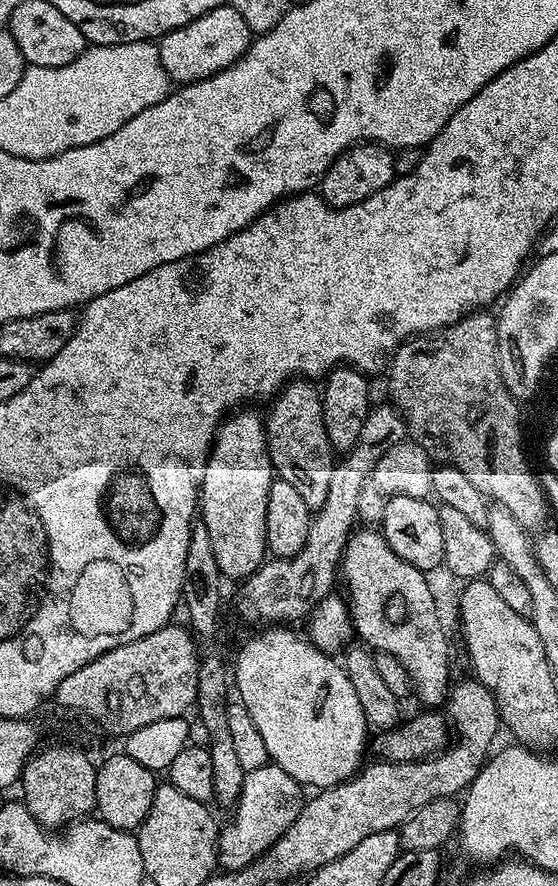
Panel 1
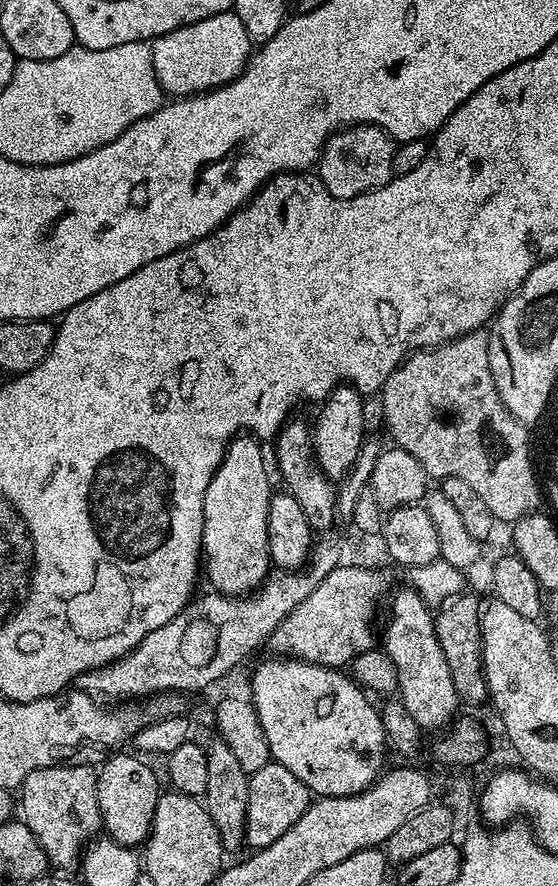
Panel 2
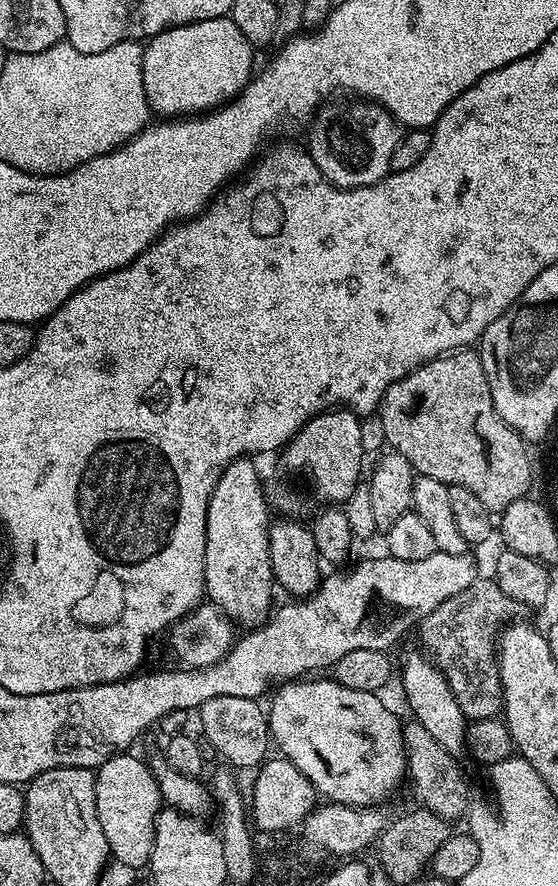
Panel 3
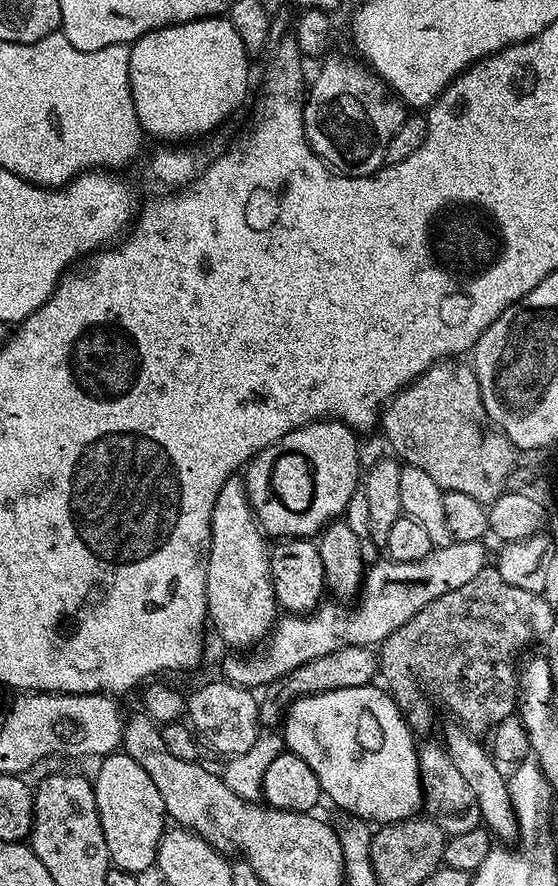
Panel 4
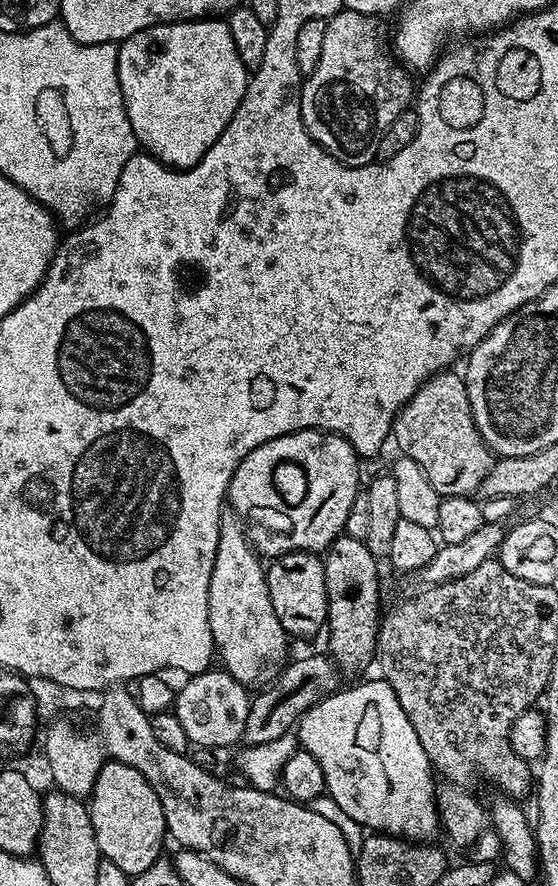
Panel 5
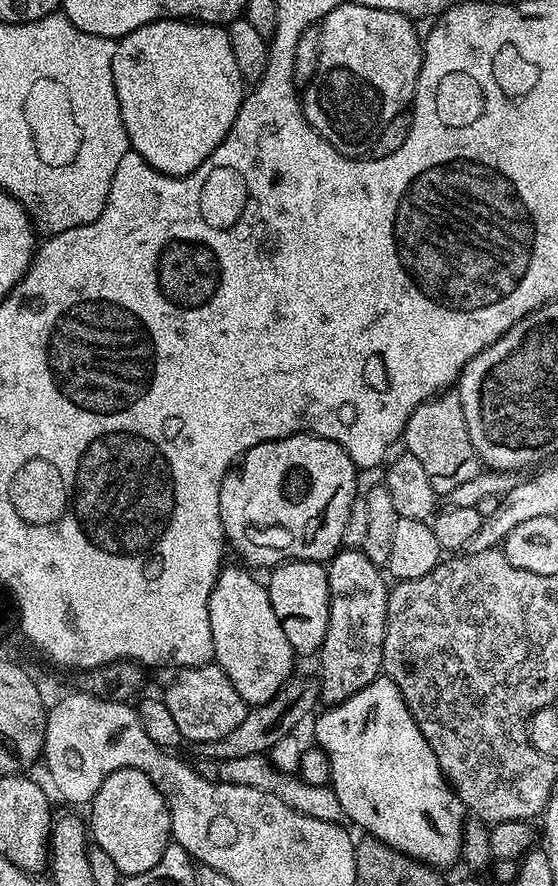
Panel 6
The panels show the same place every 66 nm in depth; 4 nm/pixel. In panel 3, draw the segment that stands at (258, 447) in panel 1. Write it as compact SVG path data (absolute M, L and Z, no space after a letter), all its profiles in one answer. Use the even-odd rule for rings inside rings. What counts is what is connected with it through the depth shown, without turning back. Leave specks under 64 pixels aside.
M241 458L230 462L230 466L226 466L226 470L222 474L222 478L218 478L218 482L214 486L214 494L208 503L208 513L206 514L206 558L204 559L204 590L207 599L215 604L229 620L237 625L248 624L244 626L259 626L268 619L273 611L272 604L272 588L274 589L274 581L272 579L272 563L270 562L270 542L268 541L268 530L270 527L270 519L268 520L268 504L270 508L270 500L264 497L264 488L260 485L260 472L256 469L255 459Z

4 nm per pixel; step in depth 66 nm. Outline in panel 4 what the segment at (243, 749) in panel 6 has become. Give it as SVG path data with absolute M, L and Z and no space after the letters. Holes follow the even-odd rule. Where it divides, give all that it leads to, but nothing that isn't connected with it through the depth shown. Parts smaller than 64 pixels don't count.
M347 644L344 648L334 650L330 654L322 654L322 658L308 660L302 666L290 670L282 678L263 689L260 706L260 723L265 729L272 730L283 721L285 712L293 700L303 696L323 694L330 690L350 690L354 686L372 684L378 676L378 656L371 647L363 648Z

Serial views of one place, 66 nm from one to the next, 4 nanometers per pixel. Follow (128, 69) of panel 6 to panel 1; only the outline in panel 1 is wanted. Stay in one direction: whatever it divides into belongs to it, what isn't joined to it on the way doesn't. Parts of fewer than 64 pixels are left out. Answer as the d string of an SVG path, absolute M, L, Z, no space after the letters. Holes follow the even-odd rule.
M225 6L210 10L202 14L202 18L194 18L194 22L166 33L160 37L158 43L162 66L166 66L169 81L186 85L195 80L210 78L238 62L238 58L242 58L242 54L246 54L246 50L252 45L253 39L254 33L250 26L246 26L242 14L238 14L238 10L230 6Z

